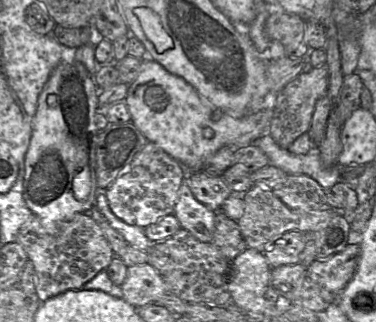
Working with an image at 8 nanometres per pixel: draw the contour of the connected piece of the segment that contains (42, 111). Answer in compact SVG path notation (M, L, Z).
M65 56L56 66L38 97L31 139L24 159L23 197L32 213L49 221L65 221L77 214L89 213L97 194L96 146L98 130L95 114L100 89L86 67L73 56Z

